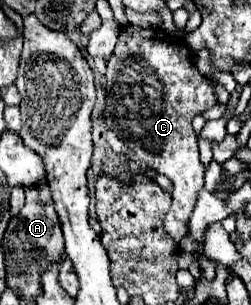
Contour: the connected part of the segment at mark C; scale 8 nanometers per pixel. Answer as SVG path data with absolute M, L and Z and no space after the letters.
M124 26L118 44L108 58L108 68L106 68L106 124L108 128L132 150L132 154L142 160L148 168L152 168L158 174L164 174L172 180L174 190L172 190L172 206L170 212L164 218L164 228L176 242L180 242L188 234L186 222L190 220L190 214L196 204L198 190L204 186L204 164L200 162L198 154L198 142L196 134L192 130L192 120L212 108L218 100L214 94L214 86L208 78L204 78L196 64L194 64L194 54L188 48L186 42L172 42L178 38L172 38L170 34L162 32L160 28L140 28L140 26Z

